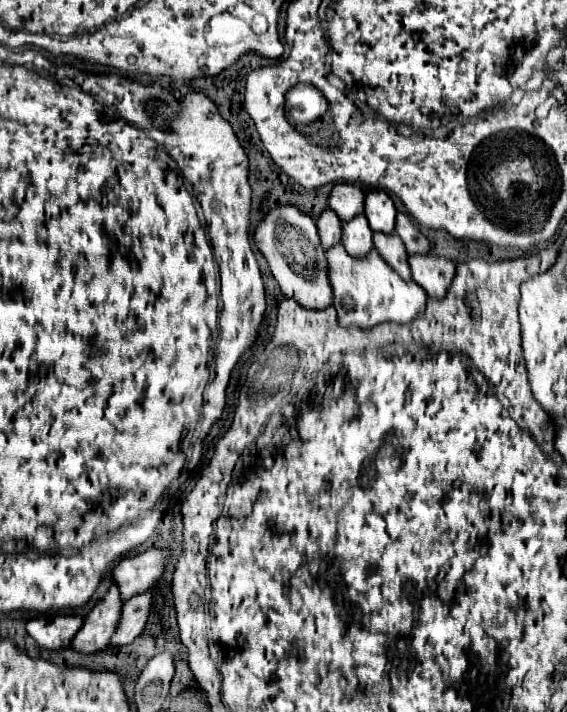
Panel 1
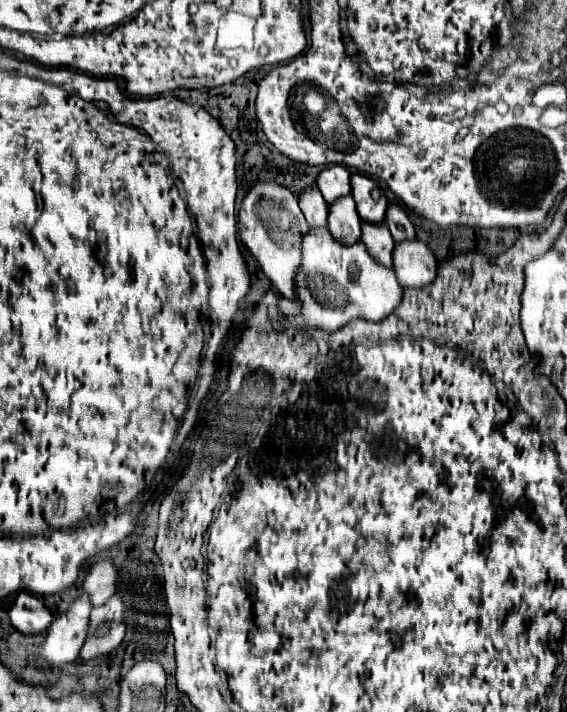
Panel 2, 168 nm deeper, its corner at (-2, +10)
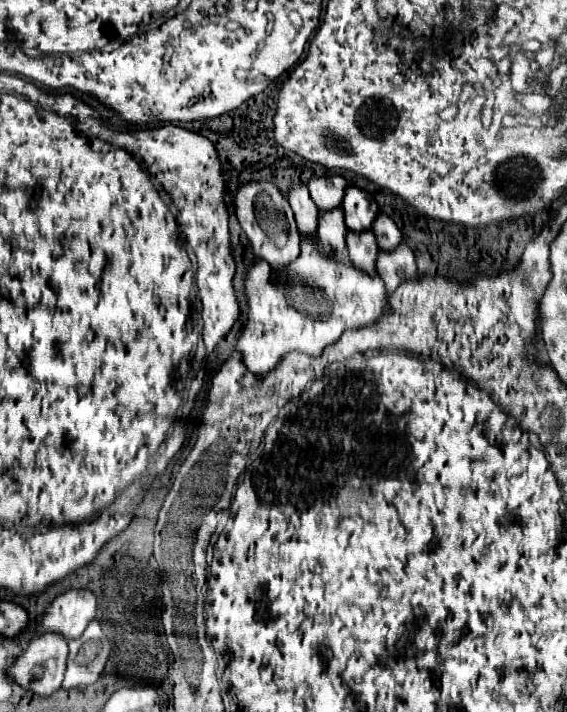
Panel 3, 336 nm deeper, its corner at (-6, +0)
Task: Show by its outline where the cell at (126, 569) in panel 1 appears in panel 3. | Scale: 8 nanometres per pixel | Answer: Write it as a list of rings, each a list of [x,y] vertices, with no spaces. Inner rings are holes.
[[[67,590],[53,600],[39,620],[39,634],[59,632],[67,638],[79,638],[87,624],[97,616],[97,598],[91,590]]]

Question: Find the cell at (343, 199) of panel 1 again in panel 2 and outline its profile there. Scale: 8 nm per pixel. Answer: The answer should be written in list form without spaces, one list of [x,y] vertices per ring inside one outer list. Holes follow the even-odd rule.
[[[329,166],[317,176],[317,188],[321,190],[321,196],[325,196],[327,204],[333,204],[333,200],[351,194],[349,176],[349,170],[343,166]]]

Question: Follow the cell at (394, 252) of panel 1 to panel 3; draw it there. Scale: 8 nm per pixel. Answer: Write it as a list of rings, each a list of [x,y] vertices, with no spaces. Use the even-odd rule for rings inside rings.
[[[371,230],[349,232],[347,234],[347,250],[349,250],[349,262],[353,262],[353,266],[365,270],[367,274],[377,276],[377,256],[379,256],[381,248]]]

